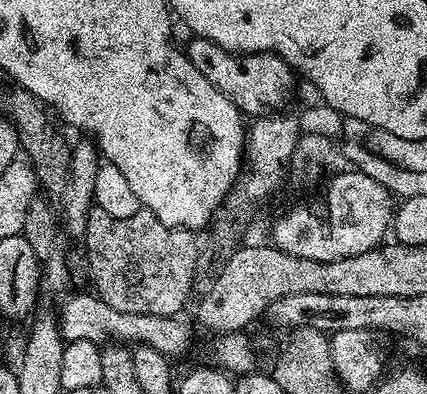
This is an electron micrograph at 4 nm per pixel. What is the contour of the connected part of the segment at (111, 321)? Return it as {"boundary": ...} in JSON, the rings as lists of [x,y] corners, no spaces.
{"boundary":[[[95,292],[76,293],[60,305],[58,324],[65,342],[86,339],[97,343],[127,343],[129,346],[149,345],[170,359],[177,359],[192,345],[191,320],[183,321],[180,315],[162,313],[127,313],[114,311]]]}

